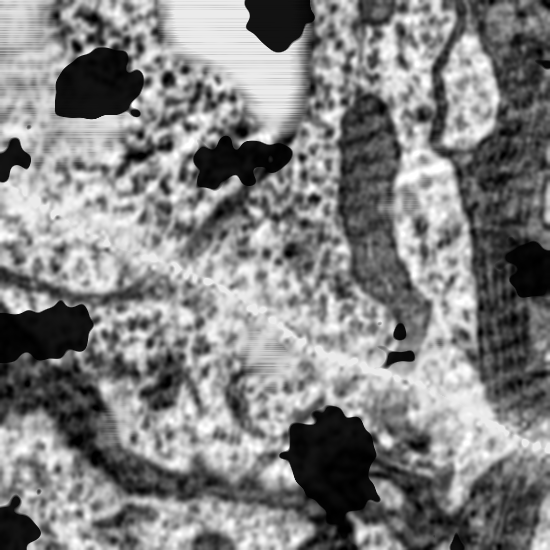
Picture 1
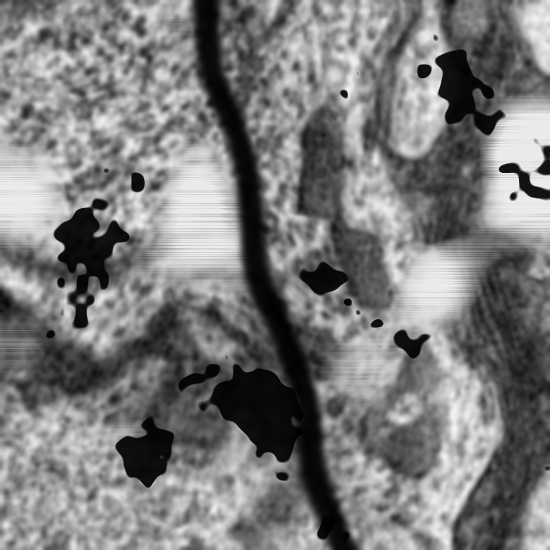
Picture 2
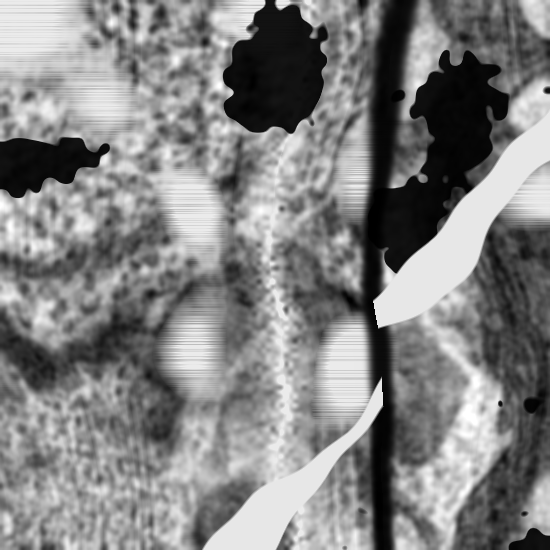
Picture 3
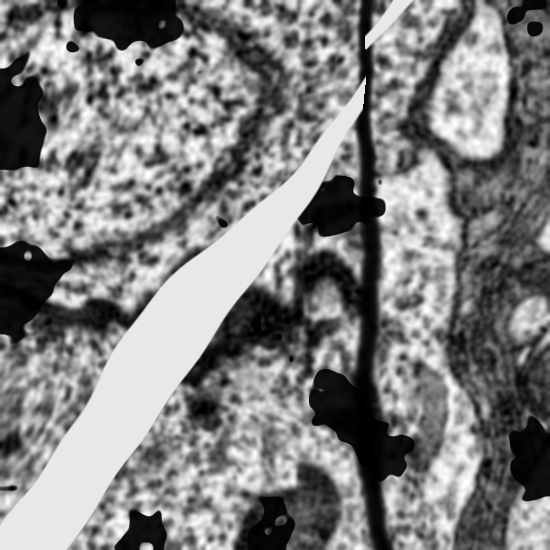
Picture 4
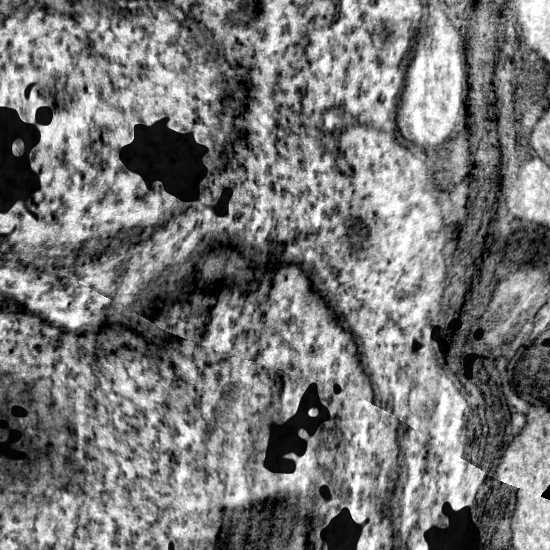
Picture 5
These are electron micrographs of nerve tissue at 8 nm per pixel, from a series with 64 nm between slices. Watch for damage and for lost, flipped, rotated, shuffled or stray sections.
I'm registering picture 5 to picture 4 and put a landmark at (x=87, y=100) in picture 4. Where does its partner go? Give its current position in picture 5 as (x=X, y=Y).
(x=82, y=86)

